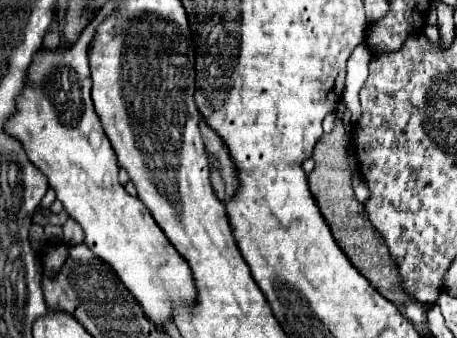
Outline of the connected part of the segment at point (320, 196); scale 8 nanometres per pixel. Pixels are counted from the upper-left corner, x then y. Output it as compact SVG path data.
M336 121L332 133L324 135L316 143L314 157L312 157L316 161L316 167L308 175L310 191L322 211L326 223L330 225L336 243L344 249L344 253L348 255L352 265L378 289L378 293L382 293L388 301L392 301L406 315L406 307L412 305L414 299L410 295L406 295L406 291L400 287L400 273L396 271L396 263L392 263L392 257L388 255L388 247L384 247L382 235L372 227L372 223L366 217L364 205L360 205L354 197L352 167L350 167L350 153L348 153L346 141L348 141L348 137L346 137L344 125L342 125L342 121Z

